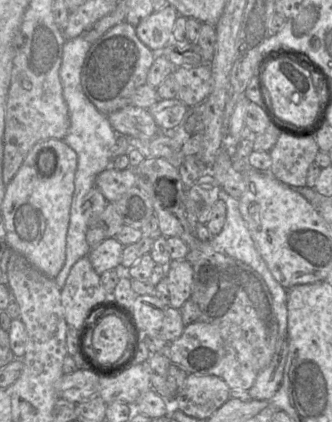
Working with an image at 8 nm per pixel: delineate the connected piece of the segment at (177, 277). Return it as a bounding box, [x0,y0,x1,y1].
[166,259,193,310]

